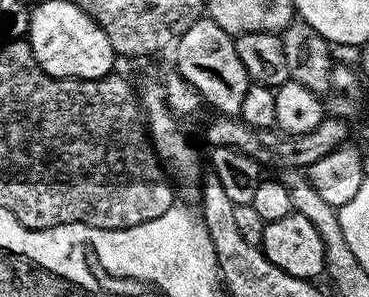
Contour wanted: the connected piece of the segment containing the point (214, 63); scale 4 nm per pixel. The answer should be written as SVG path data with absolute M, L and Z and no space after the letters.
M201 18L198 22L194 22L194 26L190 26L190 30L186 30L186 34L182 34L180 39L176 41L174 45L175 52L175 71L198 93L201 101L207 107L209 104L213 108L211 110L213 113L239 117L242 110L242 98L246 98L246 90L250 81L246 74L246 66L242 66L242 58L238 58L235 39L228 36L226 30L222 30L222 26L218 26L210 19Z

